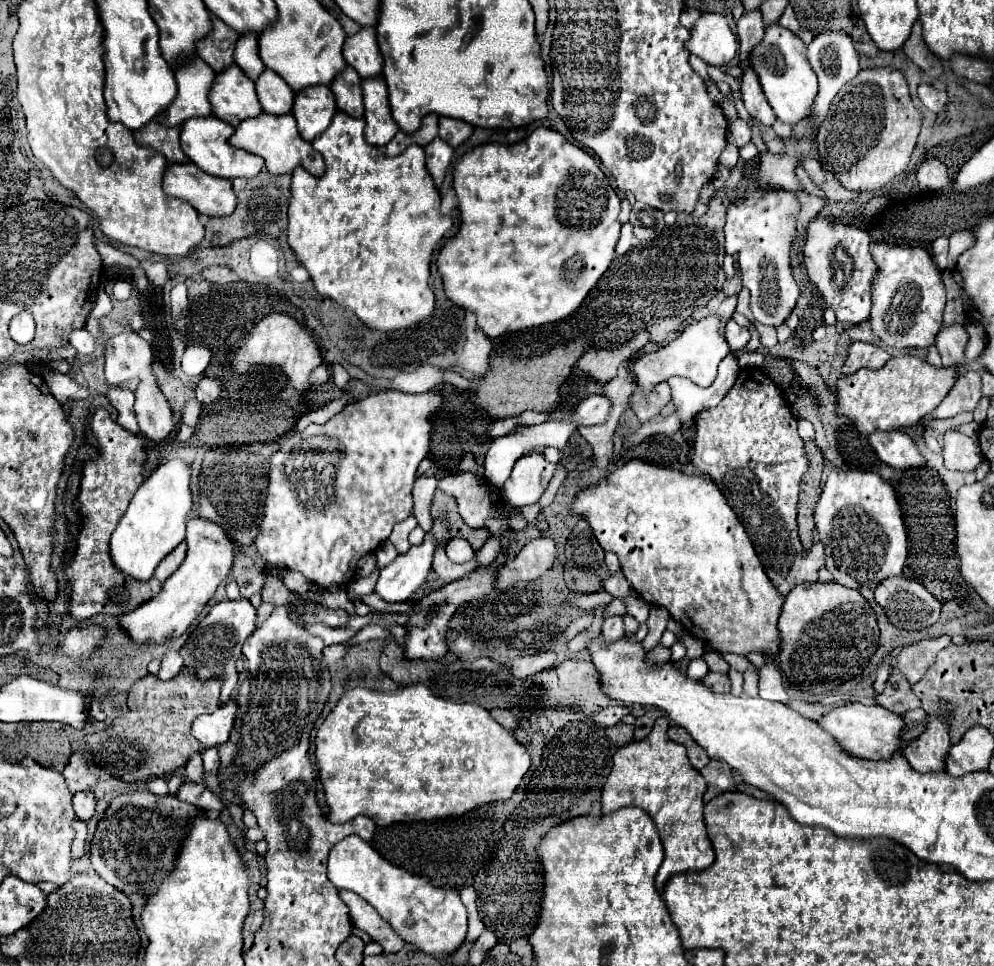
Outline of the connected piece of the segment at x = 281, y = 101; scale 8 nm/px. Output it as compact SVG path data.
M266 68L264 74L256 80L256 92L264 112L274 116L284 116L292 112L294 92L278 74L272 74L272 70Z

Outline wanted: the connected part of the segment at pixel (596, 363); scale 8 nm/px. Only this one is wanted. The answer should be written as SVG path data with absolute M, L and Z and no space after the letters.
M638 332L636 338L628 340L620 348L590 348L584 352L584 356L578 360L580 370L590 374L594 380L610 382L616 376L616 370L624 358L634 354L636 350L644 348L644 344L650 340L648 332Z

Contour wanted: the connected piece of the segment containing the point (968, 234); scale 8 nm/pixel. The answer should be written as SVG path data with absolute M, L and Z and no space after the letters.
M958 230L950 236L950 254L948 254L948 268L952 268L956 264L956 258L968 250L968 246L972 246L976 242L974 232L972 230Z

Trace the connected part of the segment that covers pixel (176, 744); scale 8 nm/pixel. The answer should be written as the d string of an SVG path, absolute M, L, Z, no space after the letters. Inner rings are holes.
M186 670L168 682L154 674L146 674L136 680L128 692L130 712L118 716L106 730L86 734L84 746L98 768L124 782L138 782L148 776L170 774L184 768L194 752L202 754L206 750L190 734L190 726L196 716L214 712L218 706L220 682L200 684Z

